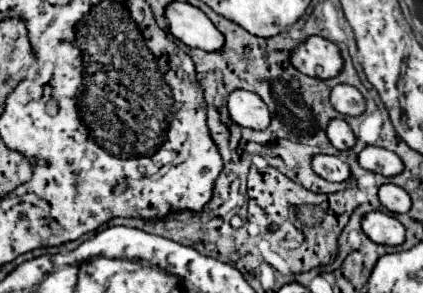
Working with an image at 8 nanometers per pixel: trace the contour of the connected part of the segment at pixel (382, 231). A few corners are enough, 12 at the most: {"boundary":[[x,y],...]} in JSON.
{"boundary":[[368,212],[362,230],[376,244],[398,246],[404,226],[384,212]]}

